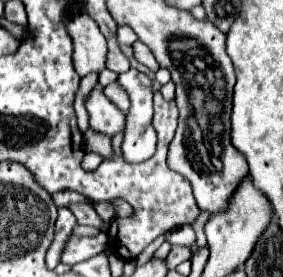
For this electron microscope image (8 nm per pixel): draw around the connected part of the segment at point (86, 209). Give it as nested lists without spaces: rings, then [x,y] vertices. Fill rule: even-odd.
[[[77,202],[77,204],[69,204],[69,210],[75,214],[77,222],[79,224],[85,224],[85,226],[95,226],[97,230],[105,232],[107,226],[105,222],[99,218],[99,214],[95,212],[93,204],[83,204],[83,202]]]

